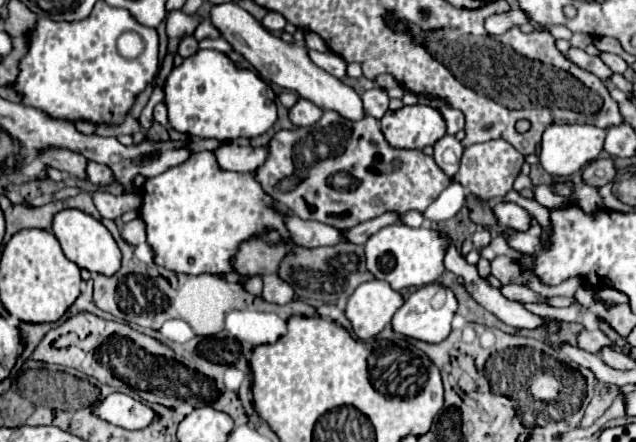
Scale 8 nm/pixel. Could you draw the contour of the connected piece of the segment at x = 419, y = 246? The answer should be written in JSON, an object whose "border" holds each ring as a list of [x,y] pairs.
{"border":[[[391,224],[375,232],[365,244],[367,268],[369,272],[385,280],[393,290],[401,288],[419,288],[435,282],[445,272],[445,254],[447,248],[453,244],[449,236],[441,236],[439,230],[433,228],[409,228],[405,224]]]}

